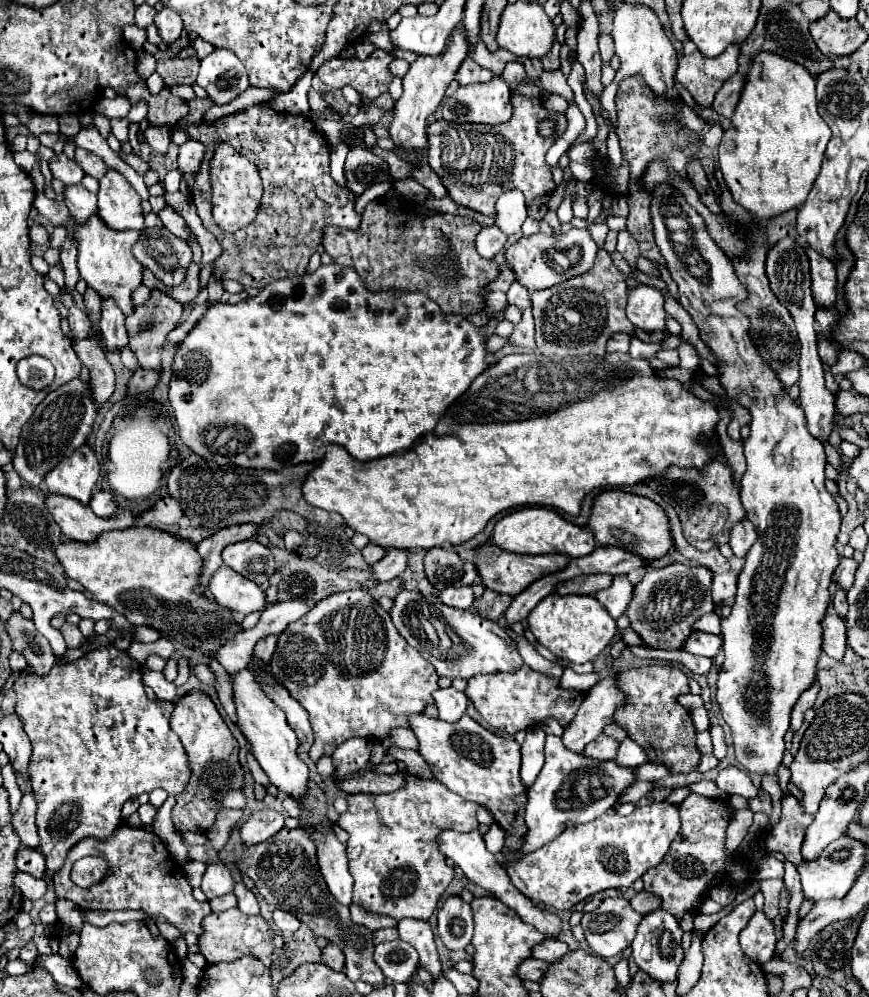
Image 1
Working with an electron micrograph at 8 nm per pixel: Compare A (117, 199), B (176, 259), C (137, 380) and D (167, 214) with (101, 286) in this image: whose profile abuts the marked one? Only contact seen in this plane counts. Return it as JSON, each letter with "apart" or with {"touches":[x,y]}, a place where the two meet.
{"A":{"touches":[113,229]},"B":{"touches":[133,254]},"C":"apart","D":"apart"}

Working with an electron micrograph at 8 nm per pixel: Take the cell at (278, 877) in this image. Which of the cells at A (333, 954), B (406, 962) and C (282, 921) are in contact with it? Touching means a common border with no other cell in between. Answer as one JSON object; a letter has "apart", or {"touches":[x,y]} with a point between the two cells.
{"A":{"touches":[341,951]},"B":{"touches":[377,964]},"C":{"touches":[290,913]}}

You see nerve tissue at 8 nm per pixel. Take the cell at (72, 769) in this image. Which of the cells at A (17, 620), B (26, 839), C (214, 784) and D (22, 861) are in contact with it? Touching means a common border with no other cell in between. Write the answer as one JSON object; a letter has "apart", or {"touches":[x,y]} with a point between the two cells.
{"A":{"touches":[45,674]},"B":{"touches":[35,820]},"C":{"touches":[183,749]},"D":{"touches":[44,860]}}

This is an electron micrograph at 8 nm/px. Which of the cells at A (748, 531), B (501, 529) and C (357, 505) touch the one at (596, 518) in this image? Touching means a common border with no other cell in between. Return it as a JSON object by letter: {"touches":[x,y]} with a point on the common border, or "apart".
{"A":"apart","B":{"touches":[592,533]},"C":{"touches":[610,488]}}

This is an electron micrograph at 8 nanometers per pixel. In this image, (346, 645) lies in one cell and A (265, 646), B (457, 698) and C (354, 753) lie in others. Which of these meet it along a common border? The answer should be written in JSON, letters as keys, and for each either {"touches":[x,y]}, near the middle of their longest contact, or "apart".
{"A":{"touches":[275,648]},"B":{"touches":[433,696]},"C":{"touches":[349,739]}}

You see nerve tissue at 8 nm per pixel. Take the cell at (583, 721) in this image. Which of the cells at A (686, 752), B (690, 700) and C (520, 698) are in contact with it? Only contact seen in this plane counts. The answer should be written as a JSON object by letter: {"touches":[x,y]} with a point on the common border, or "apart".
{"A":{"touches":[625,695]},"B":"apart","C":{"touches":[575,712]}}

